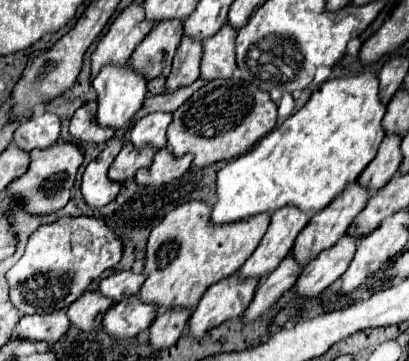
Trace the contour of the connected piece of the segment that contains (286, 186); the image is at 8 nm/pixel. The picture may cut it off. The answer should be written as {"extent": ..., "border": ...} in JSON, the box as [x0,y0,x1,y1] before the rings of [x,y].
{"extent":[212,73,386,225],"border":[[[358,73],[322,83],[298,113],[262,137],[260,143],[256,143],[256,147],[252,147],[248,153],[236,157],[218,171],[218,201],[212,211],[212,223],[222,225],[256,213],[272,213],[286,203],[294,203],[304,213],[322,211],[336,195],[344,191],[348,183],[356,181],[366,165],[376,157],[378,145],[386,135],[382,127],[384,113],[386,105],[378,97],[378,77],[374,73]]]}

